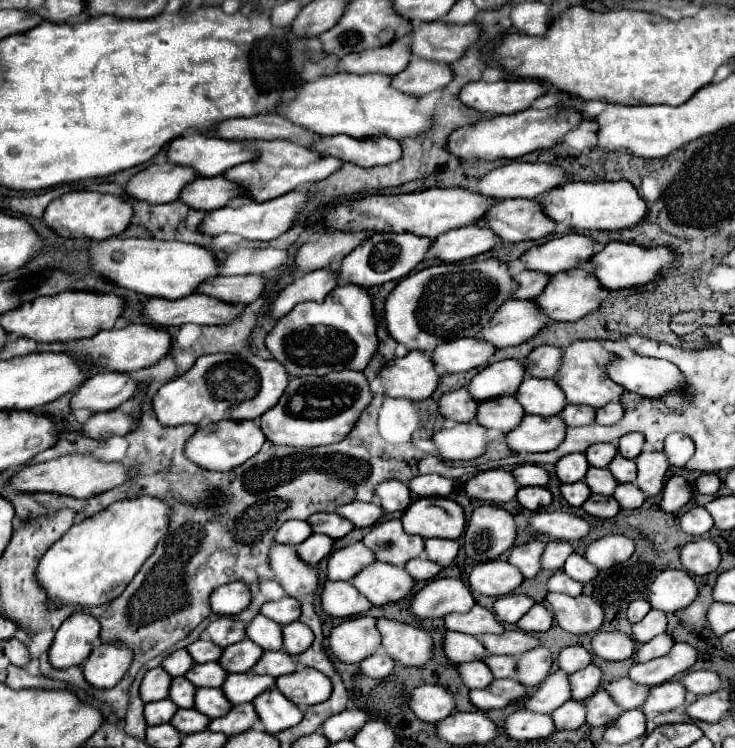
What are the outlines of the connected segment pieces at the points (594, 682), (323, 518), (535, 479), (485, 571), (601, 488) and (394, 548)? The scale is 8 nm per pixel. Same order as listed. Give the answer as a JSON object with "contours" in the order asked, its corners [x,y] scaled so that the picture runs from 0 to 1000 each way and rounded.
{"contours":[[[[807,886],[799,889],[796,894],[774,902],[780,934],[796,937],[799,932],[804,932],[804,926],[810,926],[818,918],[818,908],[820,908],[820,897]]],[[[429,686],[418,694],[418,699],[423,702],[426,713],[439,713],[453,721],[464,721],[483,707],[483,702],[467,694],[467,689],[461,686]]],[[[706,622],[706,624],[701,624],[698,635],[701,635],[701,640],[703,640],[703,646],[709,651],[717,651],[717,648],[722,648],[722,651],[725,648],[728,651],[744,651],[747,648],[747,635],[733,622]]],[[[663,750],[649,753],[638,769],[638,785],[641,790],[649,790],[654,795],[668,798],[684,798],[698,793],[712,777],[712,769],[706,761],[701,761],[690,750]]],[[[801,624],[799,635],[796,635],[796,646],[801,648],[801,654],[807,659],[815,659],[815,662],[834,662],[837,656],[837,638],[831,635],[831,630],[823,624],[823,627],[812,627],[812,624]]],[[[529,694],[518,702],[510,702],[497,718],[494,726],[510,739],[513,750],[551,755],[554,750],[576,742],[576,721],[570,715],[556,715],[548,710],[543,694]]]]}

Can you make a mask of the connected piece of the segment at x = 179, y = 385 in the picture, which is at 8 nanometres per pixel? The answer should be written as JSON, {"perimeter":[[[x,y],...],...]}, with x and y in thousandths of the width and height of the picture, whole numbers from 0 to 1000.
{"perimeter":[[[341,472],[276,475],[246,504],[224,512],[208,531],[208,547],[222,568],[263,566],[279,571],[303,560],[350,560],[385,528],[393,515],[390,493],[374,480],[352,480]]]}

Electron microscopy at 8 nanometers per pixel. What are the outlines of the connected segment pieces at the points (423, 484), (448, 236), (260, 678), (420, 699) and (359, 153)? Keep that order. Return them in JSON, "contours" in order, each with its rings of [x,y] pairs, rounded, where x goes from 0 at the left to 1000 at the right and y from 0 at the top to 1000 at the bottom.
{"contours":[[[[570,635],[556,643],[556,654],[567,664],[611,664],[619,654],[619,643],[600,635]]],[[[635,301],[597,314],[589,322],[586,336],[600,349],[619,352],[638,344],[649,344],[660,336],[668,336],[676,325],[679,325],[679,317],[673,317],[668,306],[652,303],[652,301]]],[[[333,897],[333,900],[314,900],[309,902],[306,913],[303,913],[303,926],[306,932],[317,940],[339,940],[344,937],[350,929],[355,929],[363,921],[374,918],[374,908],[363,905],[363,902],[350,902],[344,897]]],[[[573,916],[559,926],[556,945],[573,964],[595,967],[619,953],[619,932],[600,916]]],[[[453,180],[439,183],[434,194],[423,197],[437,207],[461,210],[464,215],[475,215],[491,223],[510,223],[527,221],[532,215],[543,215],[543,205],[548,202],[543,189],[513,183],[513,186],[480,186],[475,180]]]]}

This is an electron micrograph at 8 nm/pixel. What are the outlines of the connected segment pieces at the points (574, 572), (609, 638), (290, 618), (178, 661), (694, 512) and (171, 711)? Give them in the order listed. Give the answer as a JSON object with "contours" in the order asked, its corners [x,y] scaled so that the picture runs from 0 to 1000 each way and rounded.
{"contours":[[[[785,739],[774,742],[766,763],[769,763],[774,771],[780,771],[782,777],[790,777],[790,779],[801,779],[801,777],[807,777],[807,774],[812,771],[810,755],[804,755],[793,742],[785,742]]],[[[815,844],[810,846],[804,862],[807,862],[807,873],[823,884],[859,881],[867,868],[867,860],[845,844],[829,844],[829,846]]],[[[385,798],[380,803],[366,803],[355,811],[355,820],[382,836],[399,833],[401,828],[410,825],[410,806],[399,798]]],[[[244,868],[238,873],[233,873],[230,878],[222,881],[219,892],[233,902],[233,905],[244,905],[244,902],[252,902],[254,894],[260,894],[263,889],[263,878],[252,870],[252,868]]],[[[943,678],[927,691],[924,705],[937,715],[956,715],[970,705],[970,691],[959,678]]],[[[230,934],[222,937],[211,937],[211,940],[200,940],[197,943],[197,964],[200,969],[219,969],[219,967],[230,967],[233,959],[241,953],[241,943]]]]}

